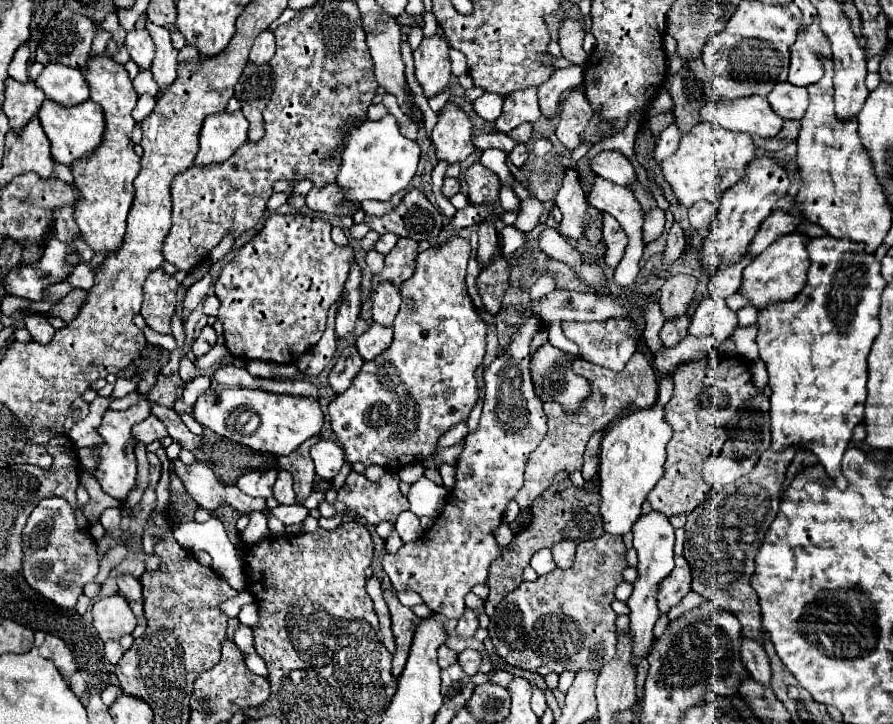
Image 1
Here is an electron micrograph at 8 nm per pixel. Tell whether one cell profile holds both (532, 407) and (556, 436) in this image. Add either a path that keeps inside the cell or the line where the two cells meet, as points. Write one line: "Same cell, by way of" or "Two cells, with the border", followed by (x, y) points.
Two cells, with the border (525, 481), (525, 467), (528, 458), (545, 438), (548, 431), (547, 416), (543, 409), (544, 402)

